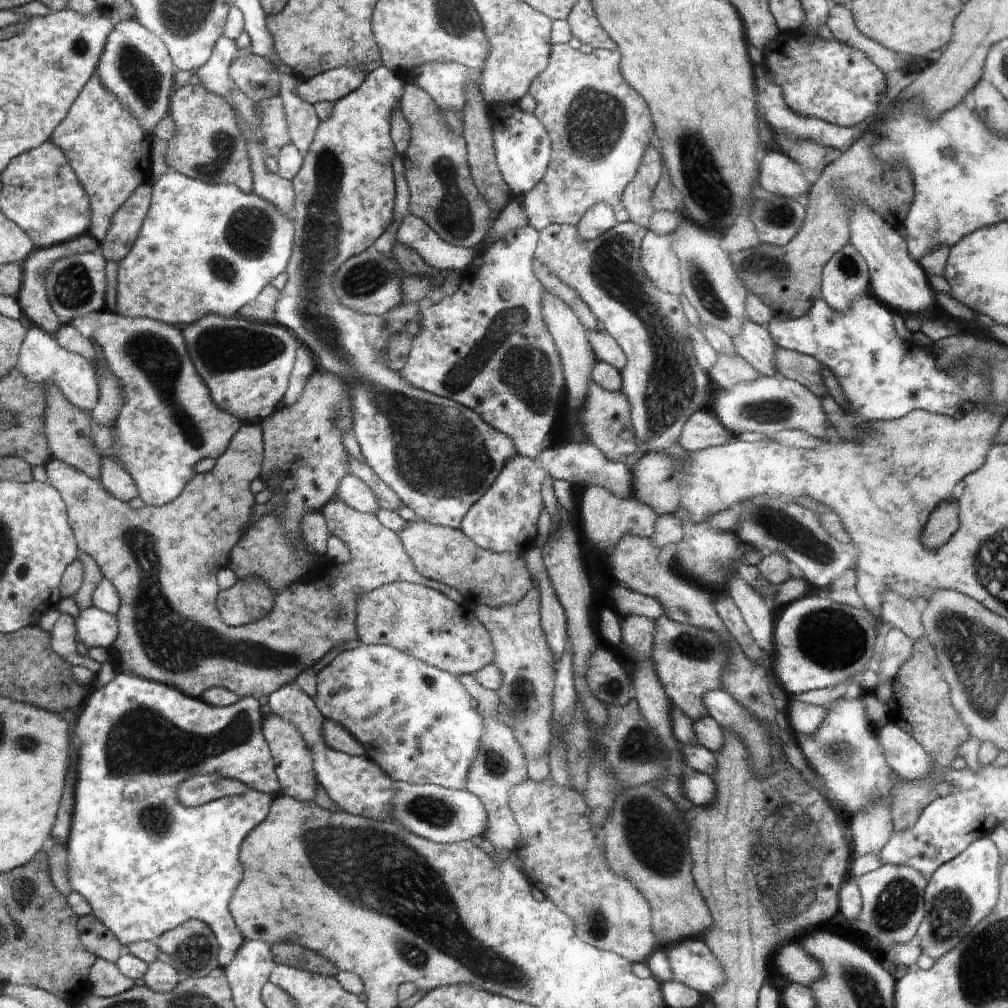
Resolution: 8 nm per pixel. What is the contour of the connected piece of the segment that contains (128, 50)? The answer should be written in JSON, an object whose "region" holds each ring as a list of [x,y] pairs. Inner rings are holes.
{"region":[[[132,19],[121,22],[109,36],[97,74],[153,135],[160,122],[171,114],[176,72],[177,66],[165,40],[138,19]]]}

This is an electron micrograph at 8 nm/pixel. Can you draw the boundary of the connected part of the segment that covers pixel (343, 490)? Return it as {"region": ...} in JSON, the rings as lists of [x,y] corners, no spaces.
{"region":[[[351,472],[342,480],[336,499],[361,513],[375,514],[380,508],[371,488]]]}

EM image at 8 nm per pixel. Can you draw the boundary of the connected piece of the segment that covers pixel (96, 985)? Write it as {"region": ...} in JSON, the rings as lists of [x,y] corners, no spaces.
{"region":[[[99,957],[91,970],[93,993],[99,997],[113,997],[132,990],[139,982],[126,976],[118,963]]]}

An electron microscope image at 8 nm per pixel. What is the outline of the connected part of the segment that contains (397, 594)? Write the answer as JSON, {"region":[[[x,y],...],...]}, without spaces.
{"region":[[[394,581],[362,594],[358,606],[362,606],[356,622],[362,644],[394,647],[454,676],[473,675],[494,662],[492,638],[472,607],[458,605],[441,591]]]}

